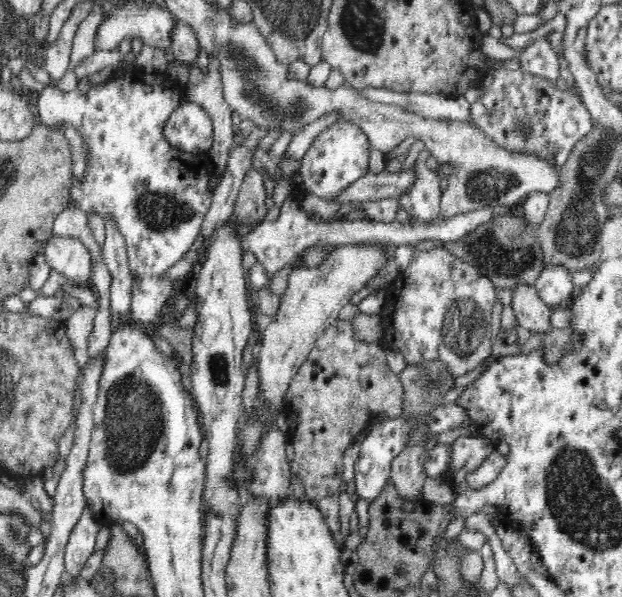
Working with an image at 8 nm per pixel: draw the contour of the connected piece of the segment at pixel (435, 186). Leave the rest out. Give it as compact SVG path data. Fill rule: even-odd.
M416 160L415 167L414 171L418 176L412 188L398 198L398 201L409 215L421 221L432 221L441 214L439 203L441 180L436 173L426 167L424 162Z

